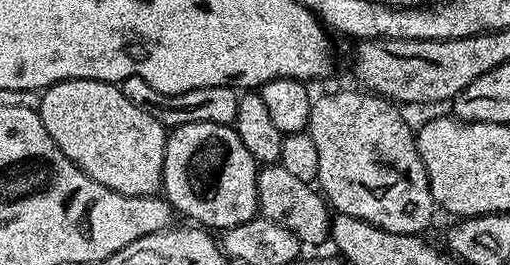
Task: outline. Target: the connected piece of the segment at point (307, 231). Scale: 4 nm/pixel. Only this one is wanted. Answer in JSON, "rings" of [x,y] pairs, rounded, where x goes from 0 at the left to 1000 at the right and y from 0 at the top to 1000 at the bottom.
{"rings":[[[549,615],[541,623],[512,623],[506,634],[504,781],[510,815],[522,819],[531,842],[547,842],[547,857],[563,857],[563,872],[571,872],[590,906],[592,928],[629,925],[635,909],[639,921],[647,906],[649,777],[645,762],[608,687],[594,675],[578,675],[578,660],[571,660]]]}

